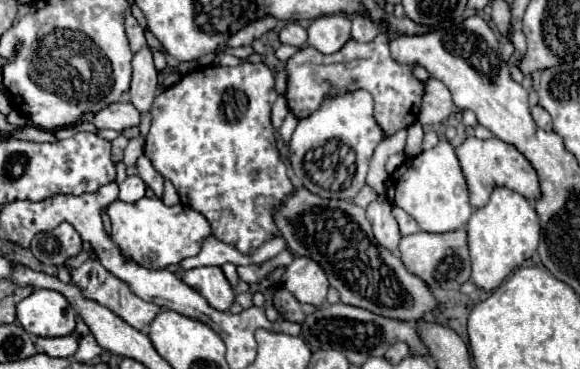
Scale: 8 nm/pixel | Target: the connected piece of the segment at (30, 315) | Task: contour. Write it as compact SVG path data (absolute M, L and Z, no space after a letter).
M35 289L19 303L17 319L23 329L37 337L63 337L75 331L75 309L69 301L49 289Z

